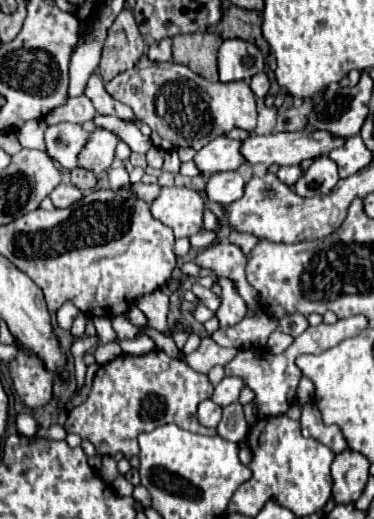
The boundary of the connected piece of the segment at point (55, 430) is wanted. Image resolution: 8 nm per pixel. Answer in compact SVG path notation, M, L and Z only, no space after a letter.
M53 425L47 429L40 427L36 433L36 437L40 437L41 439L64 440L66 436L67 431L59 425Z

